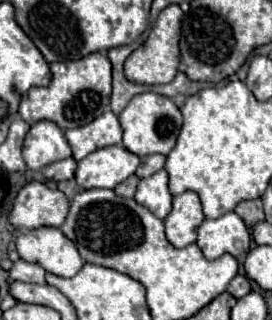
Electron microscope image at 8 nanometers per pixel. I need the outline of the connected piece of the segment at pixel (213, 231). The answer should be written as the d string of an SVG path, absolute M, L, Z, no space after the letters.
M228 212L220 218L204 220L198 228L196 244L208 260L216 260L222 254L238 258L250 250L250 232L236 212Z

